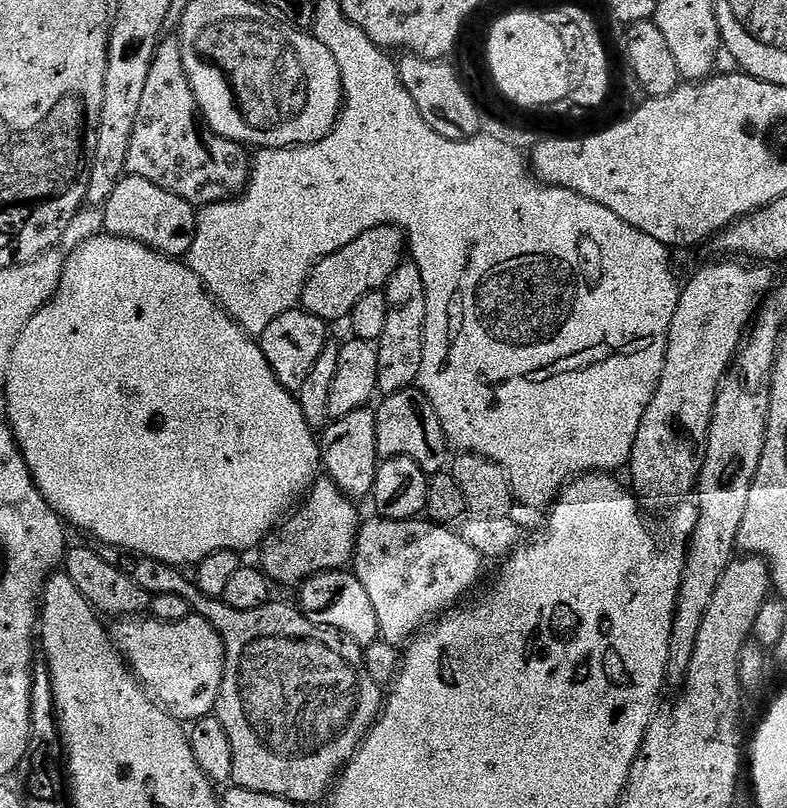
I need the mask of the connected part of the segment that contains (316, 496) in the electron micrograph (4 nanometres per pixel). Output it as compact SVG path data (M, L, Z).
M327 478L317 479L303 503L264 537L258 561L264 575L273 585L299 586L320 572L343 569L353 559L357 532L362 525L361 518L356 517L355 507L357 505L340 491L335 482Z

